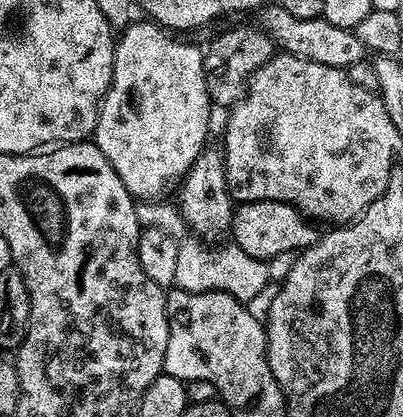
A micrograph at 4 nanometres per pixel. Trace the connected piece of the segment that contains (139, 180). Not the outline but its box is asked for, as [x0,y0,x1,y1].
[93,18,213,201]

